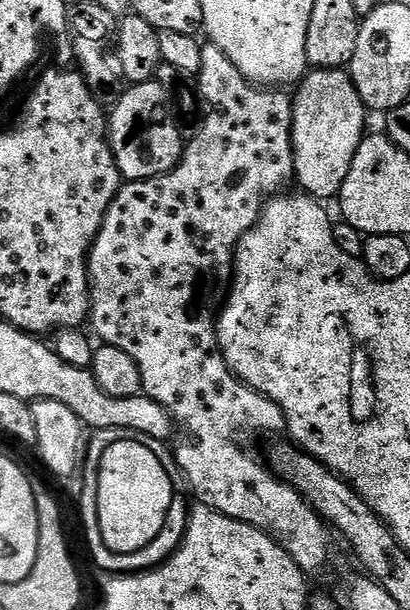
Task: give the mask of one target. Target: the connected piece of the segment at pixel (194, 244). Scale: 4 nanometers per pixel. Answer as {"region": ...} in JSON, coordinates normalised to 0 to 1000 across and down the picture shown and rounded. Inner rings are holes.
{"region":[[[505,69],[495,75],[493,85],[498,87],[498,100],[488,103],[488,120],[478,126],[478,136],[483,136],[483,149],[493,154],[495,166],[512,174],[512,184],[505,185],[493,210],[476,218],[473,230],[466,234],[461,230],[451,236],[441,264],[407,287],[393,287],[378,293],[354,293],[339,300],[307,297],[288,308],[288,321],[273,330],[273,336],[249,364],[244,382],[229,392],[220,408],[215,426],[220,441],[217,528],[229,530],[232,544],[227,543],[227,548],[232,551],[239,548],[256,567],[302,572],[302,579],[312,579],[312,585],[322,585],[322,592],[332,592],[346,613],[346,646],[388,661],[402,674],[415,675],[415,684],[427,695],[441,705],[444,700],[454,705],[454,726],[444,726],[434,733],[434,766],[454,777],[454,785],[463,790],[476,815],[483,816],[480,823],[495,831],[534,838],[561,851],[629,864],[671,879],[700,907],[717,915],[722,926],[732,926],[737,934],[749,939],[763,939],[763,936],[780,934],[805,916],[805,902],[815,897],[812,887],[805,885],[807,866],[795,852],[776,843],[763,826],[744,818],[722,800],[678,784],[641,754],[637,759],[615,741],[598,739],[580,728],[580,711],[668,713],[676,707],[695,708],[702,700],[698,679],[688,675],[683,664],[673,664],[673,657],[663,657],[651,648],[639,648],[624,638],[615,638],[568,615],[549,585],[541,584],[541,572],[532,566],[532,531],[527,528],[537,505],[549,498],[571,462],[571,413],[580,408],[580,397],[629,367],[639,343],[654,328],[680,318],[683,310],[695,308],[688,305],[698,298],[710,298],[717,293],[717,239],[712,238],[717,164],[705,154],[698,157],[695,148],[651,146],[632,143],[624,136],[607,136],[595,126],[595,120],[585,120],[585,113],[576,113],[576,107],[566,107],[566,100],[556,100],[556,93],[546,93],[546,87],[524,70]]]}

